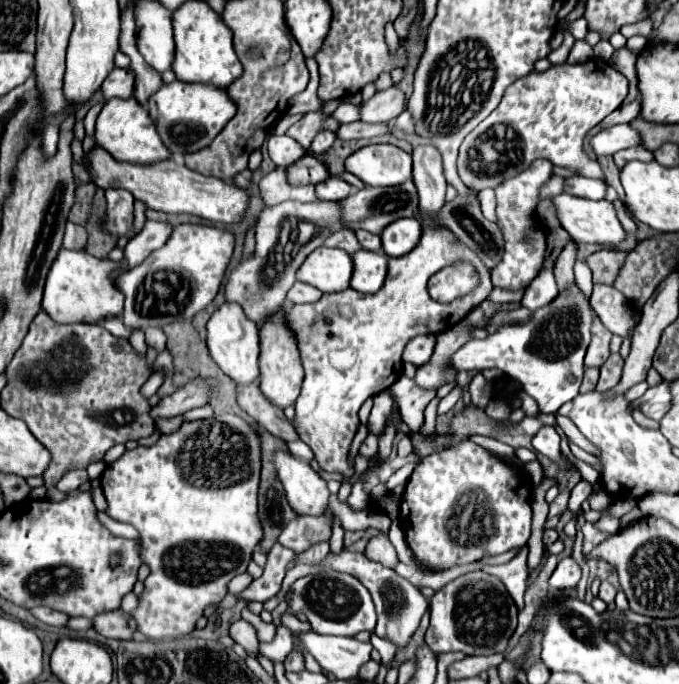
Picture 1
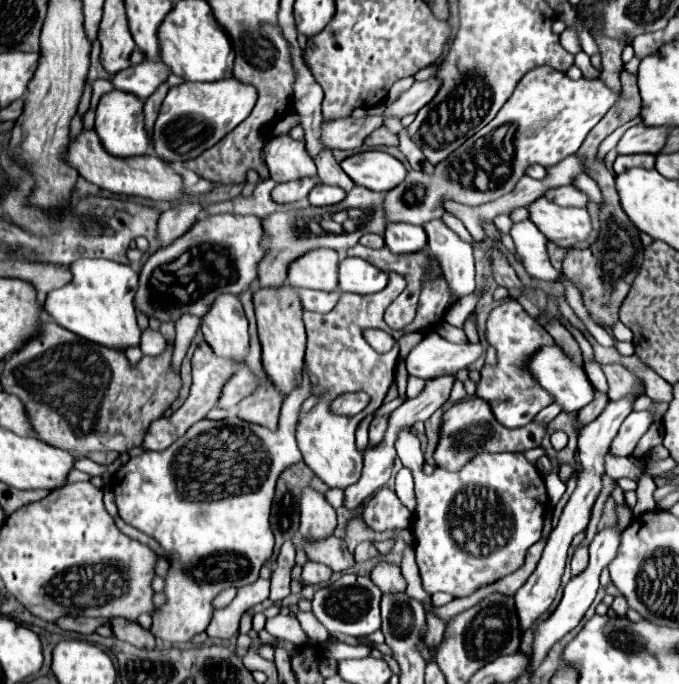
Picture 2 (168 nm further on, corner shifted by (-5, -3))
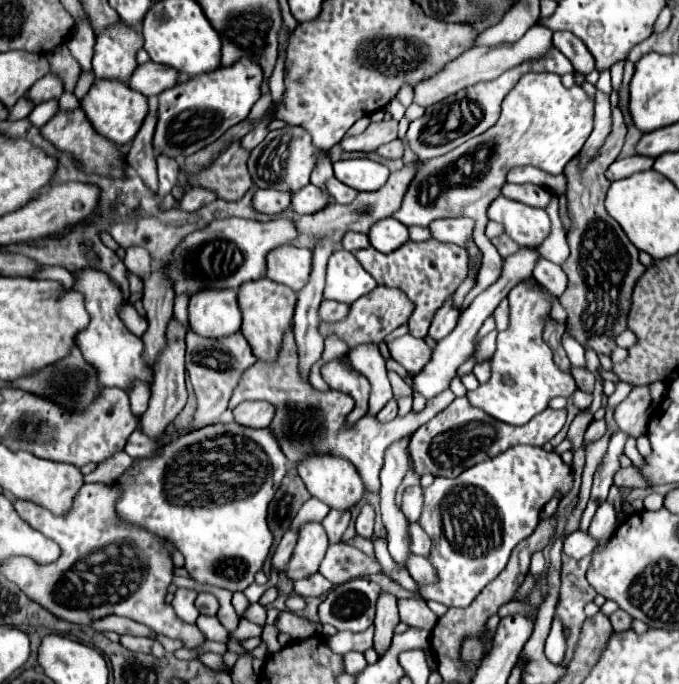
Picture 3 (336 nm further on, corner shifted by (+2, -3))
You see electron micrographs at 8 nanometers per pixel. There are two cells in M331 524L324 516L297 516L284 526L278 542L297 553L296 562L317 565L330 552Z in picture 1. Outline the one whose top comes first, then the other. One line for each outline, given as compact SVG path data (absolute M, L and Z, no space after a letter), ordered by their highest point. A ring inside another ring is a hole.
M297 516L284 526L278 542L299 555L319 541L330 540L331 524L324 516Z
M328 540L319 541L313 544L307 551L299 553L296 562L306 565L317 565L319 561L330 552L330 543Z

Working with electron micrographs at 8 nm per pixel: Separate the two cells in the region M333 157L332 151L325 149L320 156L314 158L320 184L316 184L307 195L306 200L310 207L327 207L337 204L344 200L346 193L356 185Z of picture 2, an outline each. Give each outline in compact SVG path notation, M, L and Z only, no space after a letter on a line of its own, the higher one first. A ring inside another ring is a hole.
M325 149L324 152L321 152L320 156L314 158L317 177L320 183L339 187L348 193L356 184L352 183L351 178L345 174L340 164L338 164L333 157L332 151Z
M316 184L307 195L310 207L327 207L344 200L346 192L339 187L328 184Z

